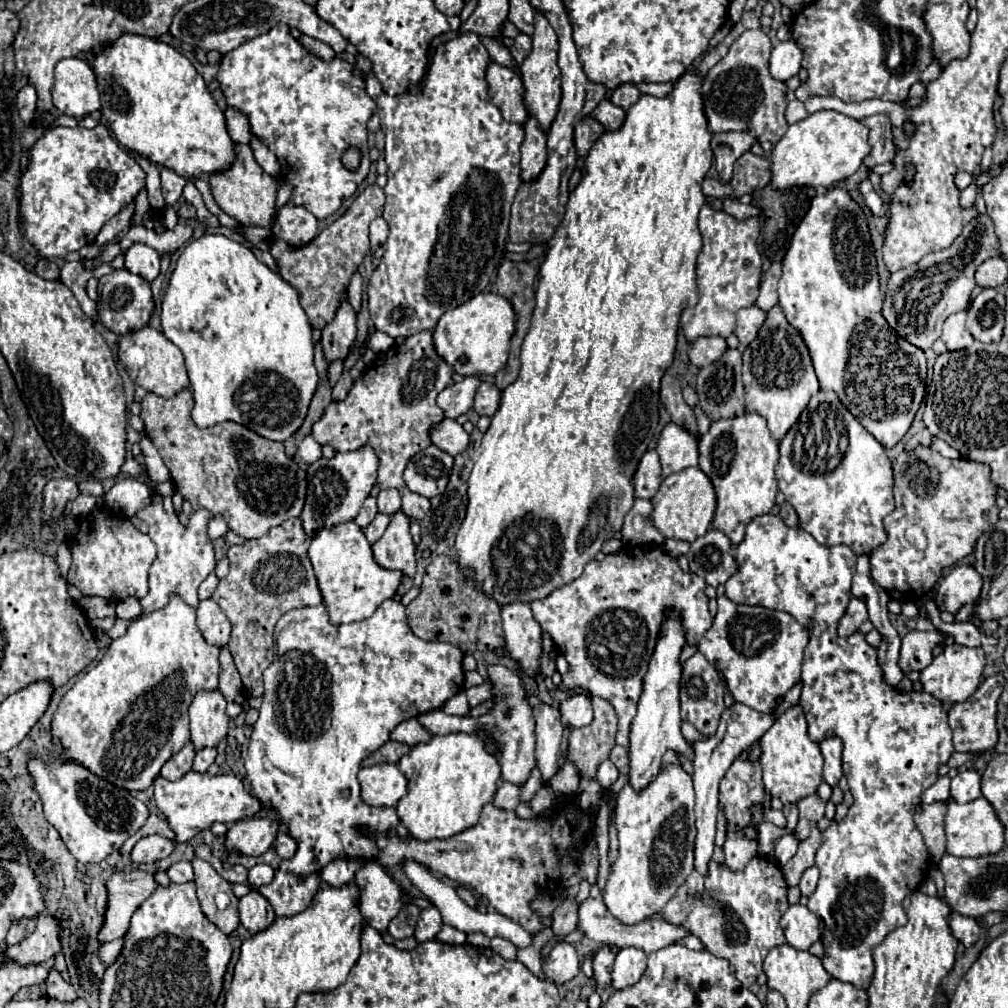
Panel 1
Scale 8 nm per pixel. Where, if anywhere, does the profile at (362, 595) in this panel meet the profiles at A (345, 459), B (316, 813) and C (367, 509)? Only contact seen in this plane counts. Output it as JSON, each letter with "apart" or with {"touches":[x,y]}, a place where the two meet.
{"A":{"touches":[330,528]},"B":{"touches":[353,621]},"C":{"touches":[357,525]}}

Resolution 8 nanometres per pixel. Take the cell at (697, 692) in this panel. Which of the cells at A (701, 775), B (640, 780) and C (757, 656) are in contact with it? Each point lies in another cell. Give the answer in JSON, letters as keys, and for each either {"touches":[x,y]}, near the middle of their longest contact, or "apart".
{"A":{"touches":[717,725]},"B":{"touches":[678,694]},"C":{"touches":[708,660]}}

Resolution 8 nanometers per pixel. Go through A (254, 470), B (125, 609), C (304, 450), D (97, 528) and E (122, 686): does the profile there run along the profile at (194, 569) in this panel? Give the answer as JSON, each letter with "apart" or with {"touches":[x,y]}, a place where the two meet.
{"A":{"touches":[206,509]},"B":{"touches":[141,607]},"C":"apart","D":{"touches":[151,564]},"E":{"touches":[169,601]}}

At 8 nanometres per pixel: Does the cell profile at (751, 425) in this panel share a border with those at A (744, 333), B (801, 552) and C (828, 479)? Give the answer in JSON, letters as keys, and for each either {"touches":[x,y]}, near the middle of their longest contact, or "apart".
{"A":"apart","B":{"touches":[747,525]},"C":{"touches":[775,467]}}

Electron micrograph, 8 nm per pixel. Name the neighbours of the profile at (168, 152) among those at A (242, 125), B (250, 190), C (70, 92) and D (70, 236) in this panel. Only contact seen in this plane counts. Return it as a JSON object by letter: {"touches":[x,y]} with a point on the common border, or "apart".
{"A":{"touches":[227,128]},"B":{"touches":[231,163]},"C":{"touches":[96,83]},"D":{"touches":[114,136]}}

